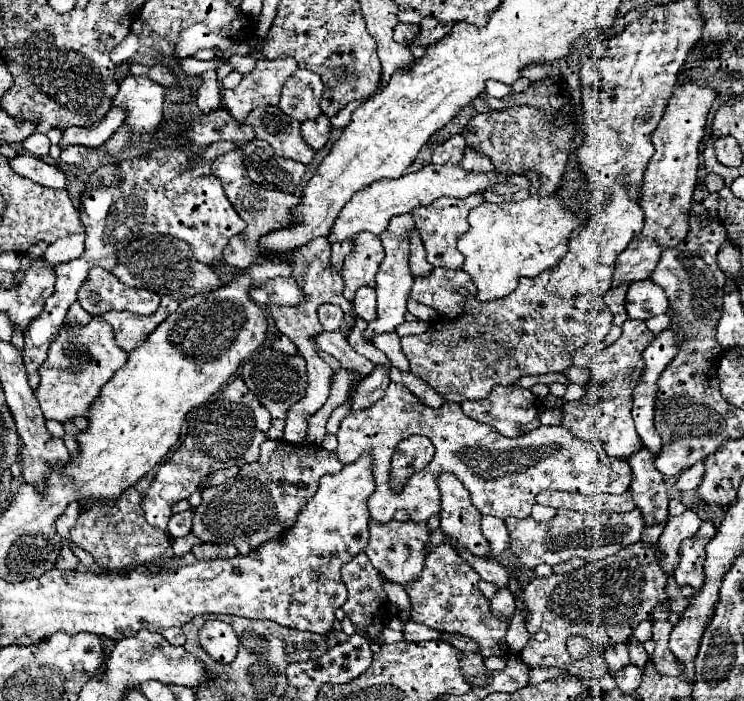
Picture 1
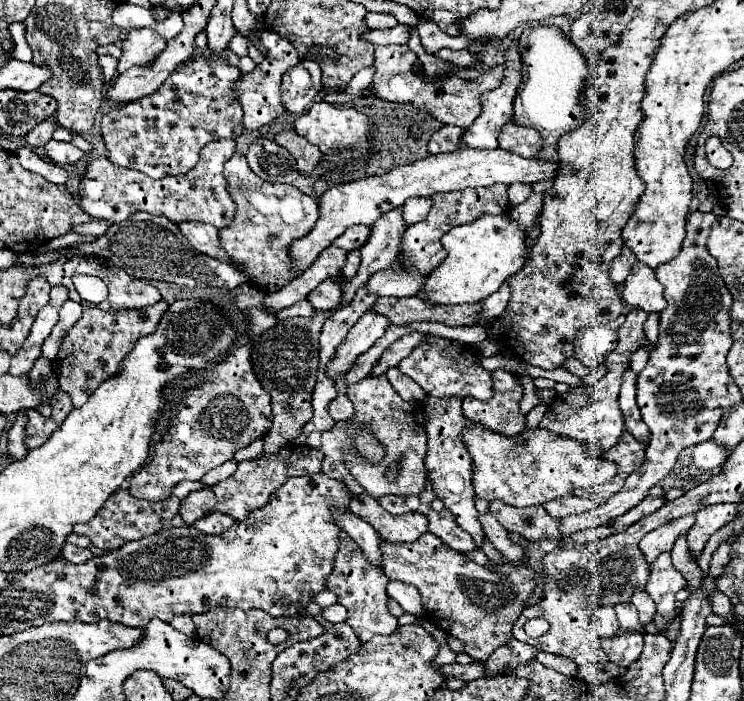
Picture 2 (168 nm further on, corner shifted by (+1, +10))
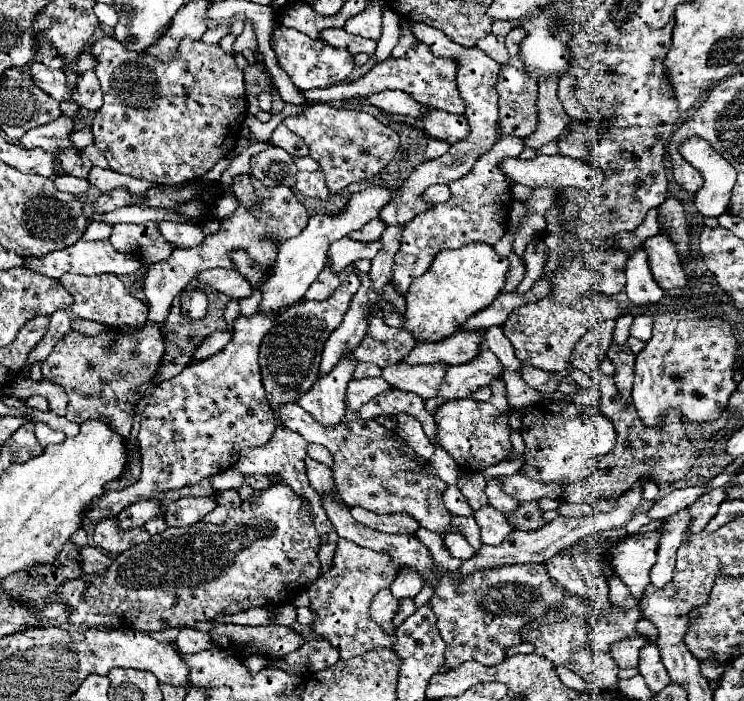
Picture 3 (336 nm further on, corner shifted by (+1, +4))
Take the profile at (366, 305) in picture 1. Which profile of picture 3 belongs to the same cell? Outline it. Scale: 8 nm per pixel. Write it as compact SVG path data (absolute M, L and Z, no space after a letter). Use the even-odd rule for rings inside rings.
M504 136L500 138L490 152L480 156L474 164L474 170L466 174L464 178L450 182L452 196L448 202L434 206L430 212L414 216L404 232L402 232L402 246L394 256L394 268L392 268L392 282L398 292L406 294L412 280L422 276L434 256L444 248L462 248L472 242L484 242L484 244L496 244L506 228L508 228L508 212L510 212L510 200L512 190L510 184L504 180L502 172L498 172L498 160L514 158L524 150L522 138Z

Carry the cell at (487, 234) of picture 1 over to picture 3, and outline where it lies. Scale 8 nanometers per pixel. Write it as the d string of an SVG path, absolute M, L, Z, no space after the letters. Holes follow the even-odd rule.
M468 244L466 248L460 250L442 250L430 270L426 274L422 274L420 278L416 278L410 286L410 292L406 294L406 312L404 312L404 330L410 332L416 342L440 342L452 334L458 332L458 328L462 328L462 324L474 316L474 312L480 312L482 308L488 308L496 296L500 294L502 286L504 286L504 276L508 272L508 260L498 256L494 252L492 246L488 244Z

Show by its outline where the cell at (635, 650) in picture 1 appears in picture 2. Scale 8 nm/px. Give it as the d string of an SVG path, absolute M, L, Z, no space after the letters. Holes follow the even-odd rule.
M616 604L616 616L618 616L618 622L622 628L628 628L628 630L638 630L640 634L644 634L642 630L642 624L638 622L638 612L634 610L634 604Z

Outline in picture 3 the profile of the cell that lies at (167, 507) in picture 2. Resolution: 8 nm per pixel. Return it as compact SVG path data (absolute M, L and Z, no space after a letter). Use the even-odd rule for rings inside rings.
M138 500L130 506L126 506L118 516L118 528L126 530L126 528L140 528L146 520L154 518L156 514L162 512L162 506L156 504L156 502L150 502L150 500Z

